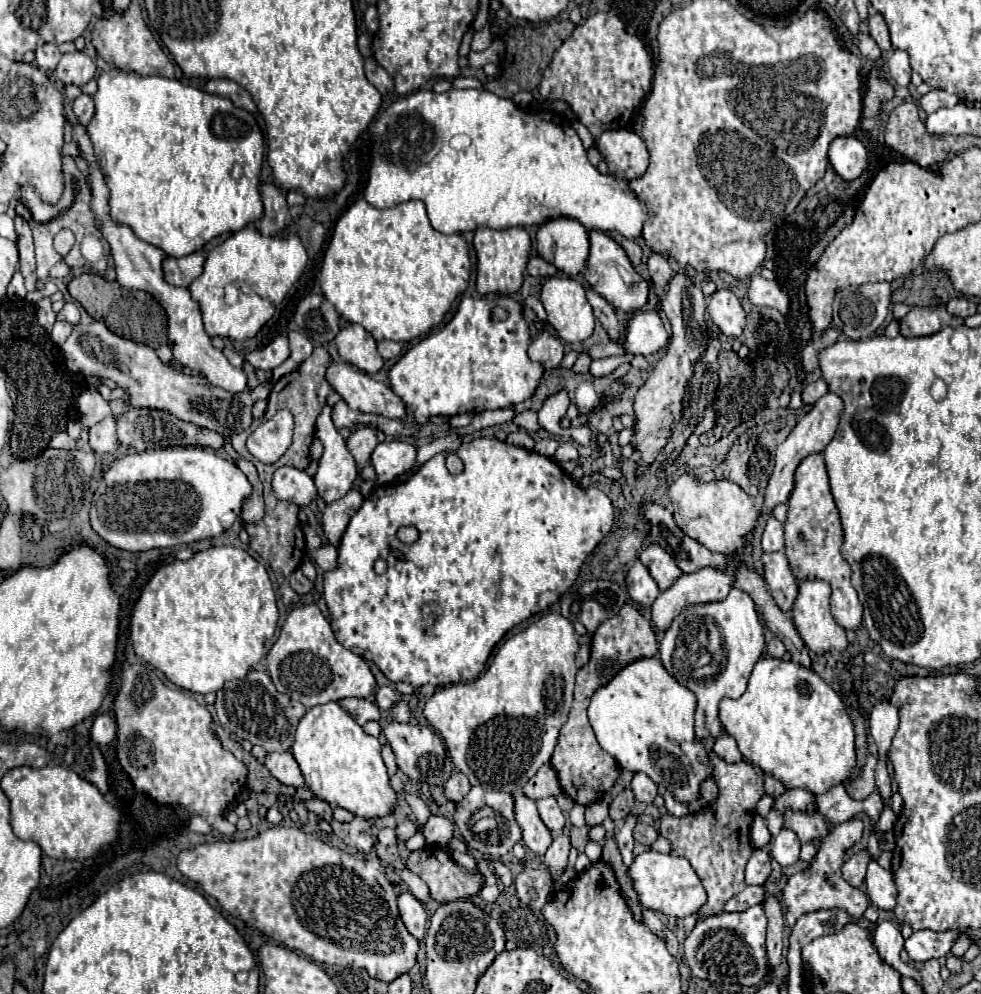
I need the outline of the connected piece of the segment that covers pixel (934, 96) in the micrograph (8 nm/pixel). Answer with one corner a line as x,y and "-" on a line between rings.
932,90
928,94
924,94
920,98
920,104
922,108
926,110
926,114
932,114
936,112
938,108
950,108
950,106
956,106
960,102
960,98
956,94
948,94
944,90

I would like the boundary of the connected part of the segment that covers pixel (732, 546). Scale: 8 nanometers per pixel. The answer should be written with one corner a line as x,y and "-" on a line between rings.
684,474
670,486
670,500
674,506
674,520
678,528
704,544
710,552
732,554
746,546
746,538
754,534
758,512
752,508
752,498
730,480
698,482
698,478

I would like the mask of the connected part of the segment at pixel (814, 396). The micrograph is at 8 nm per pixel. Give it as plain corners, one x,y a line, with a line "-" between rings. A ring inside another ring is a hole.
820,378
820,380
816,380
816,382
812,382
810,386
806,386
804,388
804,392
802,392
802,400
804,400
804,404
814,404
820,396
824,396
828,392
828,384

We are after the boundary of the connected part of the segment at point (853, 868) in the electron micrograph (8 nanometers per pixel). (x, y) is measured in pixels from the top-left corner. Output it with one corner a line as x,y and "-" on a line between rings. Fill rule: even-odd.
860,850
858,854
854,854
852,858
848,858
844,864
842,864
842,876
848,884
852,886
860,886
864,882
864,876
866,876
866,866
868,862
872,862
874,858
870,856
868,850

